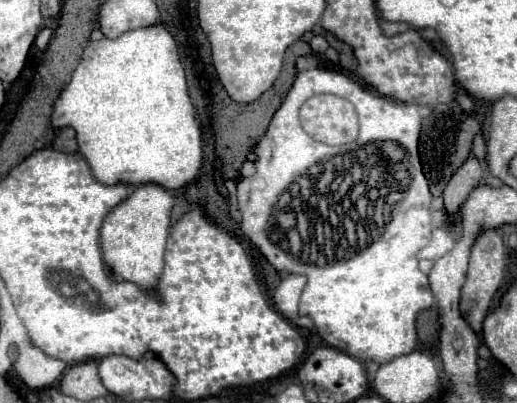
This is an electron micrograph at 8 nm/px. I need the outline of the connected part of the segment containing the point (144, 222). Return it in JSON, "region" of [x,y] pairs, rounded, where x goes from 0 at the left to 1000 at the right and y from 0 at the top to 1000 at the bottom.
{"region":[[[269,459],[257,484],[230,504],[195,553],[191,613],[203,667],[230,702],[261,702],[280,722],[296,722],[315,672],[319,603],[327,598],[327,533],[335,494],[308,459]]]}

